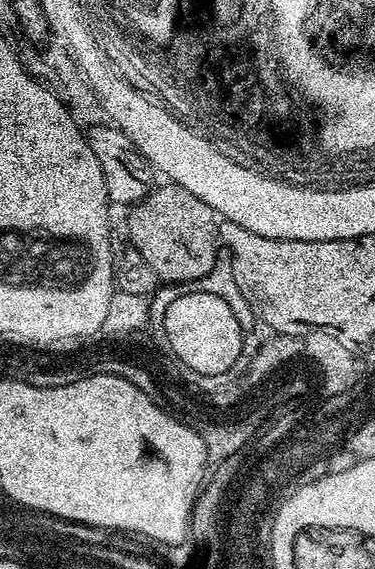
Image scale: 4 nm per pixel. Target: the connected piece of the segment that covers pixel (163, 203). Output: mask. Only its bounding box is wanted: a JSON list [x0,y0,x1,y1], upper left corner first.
[132,181,219,285]

